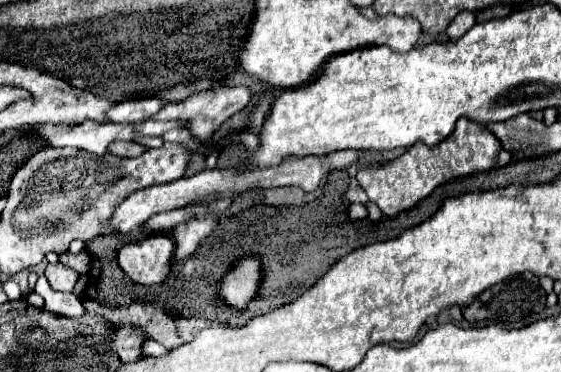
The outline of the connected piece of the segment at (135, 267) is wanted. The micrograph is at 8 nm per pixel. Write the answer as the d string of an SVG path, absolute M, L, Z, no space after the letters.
M149 235L117 247L119 267L141 285L163 283L171 271L175 243L169 235Z

